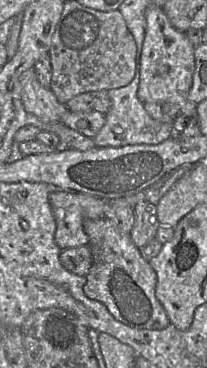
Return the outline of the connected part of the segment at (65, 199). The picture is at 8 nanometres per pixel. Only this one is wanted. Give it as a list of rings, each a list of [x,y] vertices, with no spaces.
[[[52,191],[49,203],[56,221],[55,242],[61,250],[88,245],[83,229],[84,219],[105,217],[111,200],[81,193]]]

